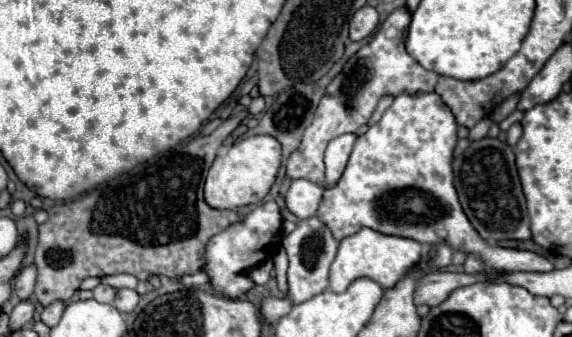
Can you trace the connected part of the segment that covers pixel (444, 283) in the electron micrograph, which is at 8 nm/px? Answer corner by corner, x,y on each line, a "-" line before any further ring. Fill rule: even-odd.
429,271
425,279
417,285
415,303
417,305
429,305
435,307
437,303
443,303
455,289
473,285
475,281
485,279
483,275
467,275
467,273
451,273
451,271

